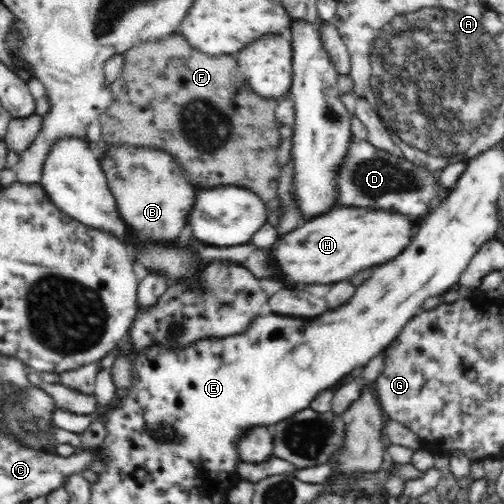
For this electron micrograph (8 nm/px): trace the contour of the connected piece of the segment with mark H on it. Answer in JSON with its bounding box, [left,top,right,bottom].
[270,208,415,288]

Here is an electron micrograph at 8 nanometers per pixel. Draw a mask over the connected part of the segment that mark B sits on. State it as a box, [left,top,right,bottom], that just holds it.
[101,145,196,242]

